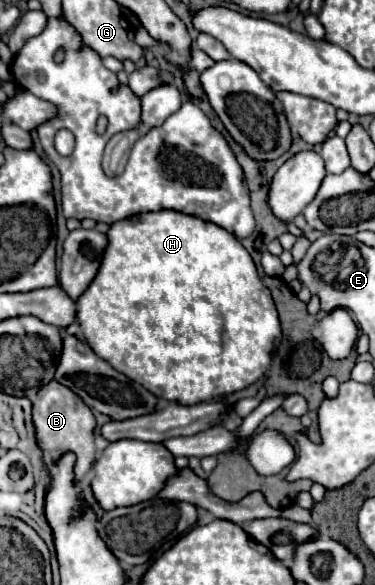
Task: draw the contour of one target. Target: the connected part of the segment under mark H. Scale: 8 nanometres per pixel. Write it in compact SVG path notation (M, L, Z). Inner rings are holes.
M160 210L160 212L138 214L136 218L126 218L126 220L114 222L108 230L108 240L110 240L110 244L102 258L102 266L100 266L94 282L88 286L88 290L76 302L78 320L80 320L80 328L84 332L84 338L90 346L94 342L94 352L100 358L104 358L112 368L120 370L134 382L140 382L146 390L152 390L152 394L156 394L158 398L164 398L168 402L178 402L184 406L192 406L198 402L214 400L214 398L244 390L264 376L264 372L268 370L268 366L272 362L274 346L280 346L282 330L280 330L278 312L272 302L270 290L262 284L250 252L240 244L240 240L234 234L226 232L224 228L220 228L212 222L204 222L204 220L192 218L188 214L180 214L174 210Z

